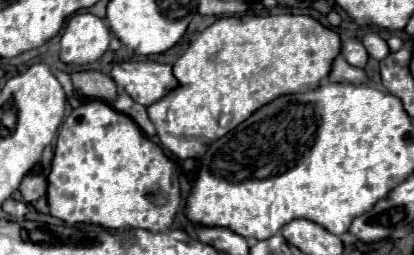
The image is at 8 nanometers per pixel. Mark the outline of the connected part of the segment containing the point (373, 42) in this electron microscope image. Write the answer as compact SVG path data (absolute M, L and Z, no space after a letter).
M371 33L369 37L363 37L363 41L361 41L363 45L365 45L365 49L367 49L367 53L373 57L373 59L383 59L383 57L387 57L391 51L389 51L389 47L387 47L387 43L385 43L385 39L381 39L379 35L375 35L375 33Z

